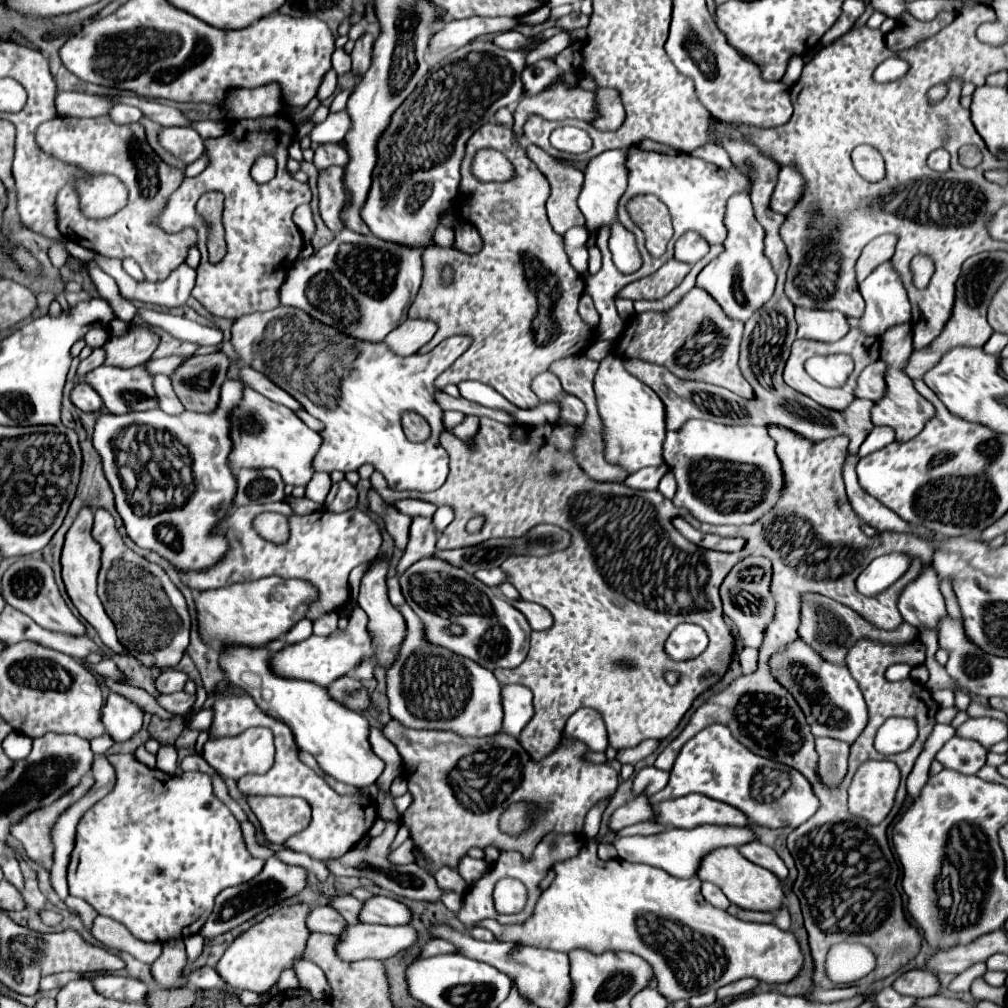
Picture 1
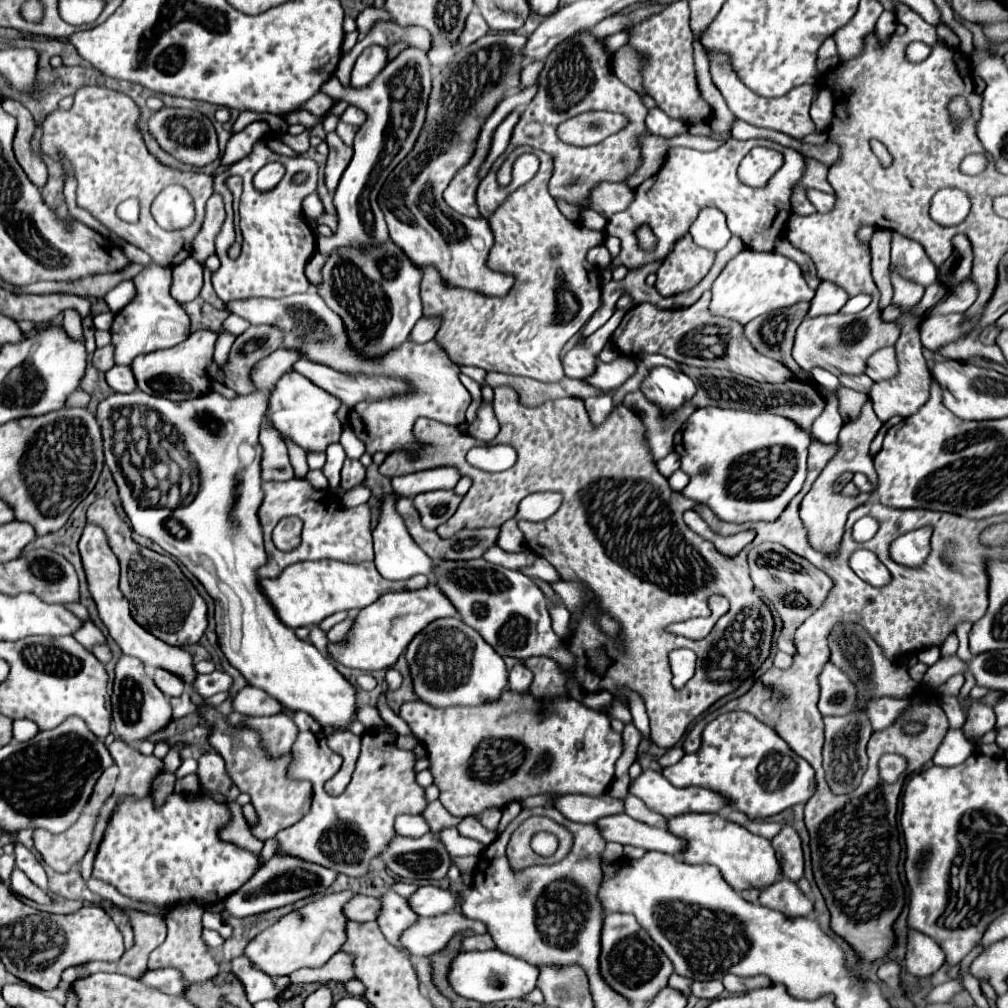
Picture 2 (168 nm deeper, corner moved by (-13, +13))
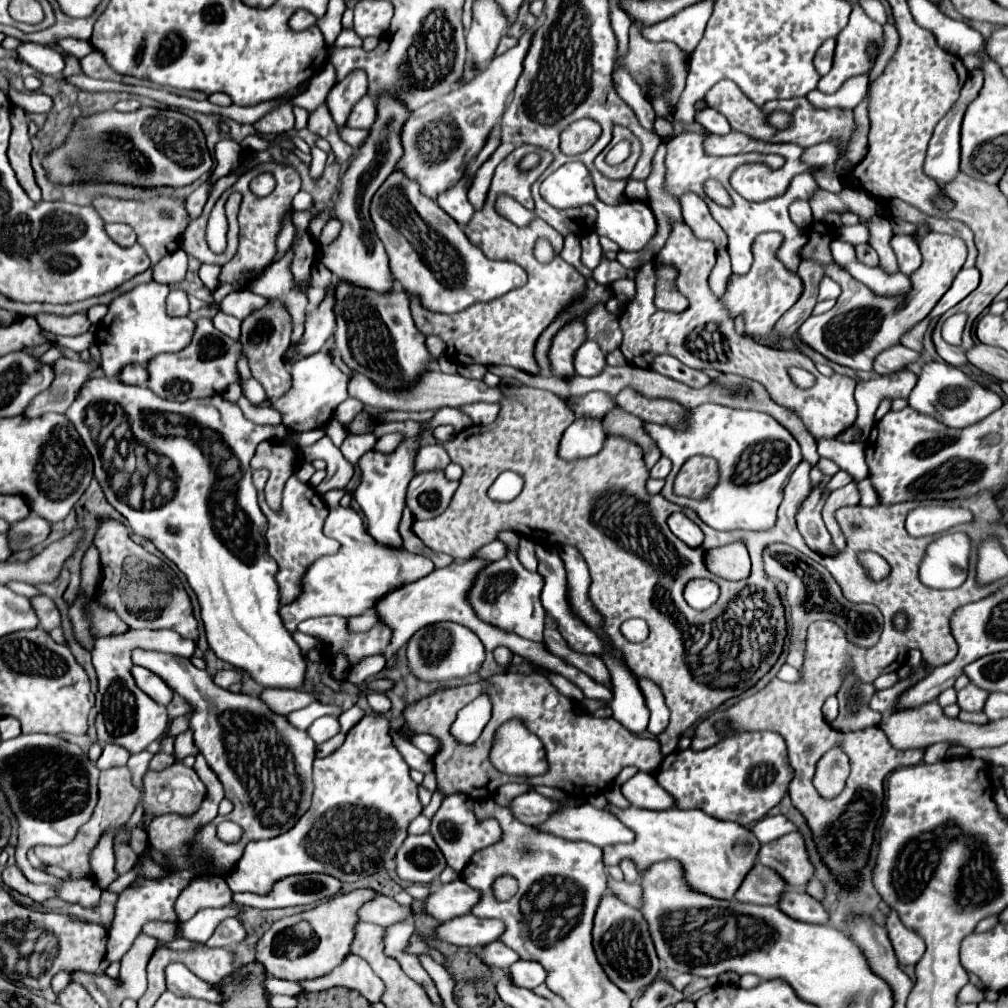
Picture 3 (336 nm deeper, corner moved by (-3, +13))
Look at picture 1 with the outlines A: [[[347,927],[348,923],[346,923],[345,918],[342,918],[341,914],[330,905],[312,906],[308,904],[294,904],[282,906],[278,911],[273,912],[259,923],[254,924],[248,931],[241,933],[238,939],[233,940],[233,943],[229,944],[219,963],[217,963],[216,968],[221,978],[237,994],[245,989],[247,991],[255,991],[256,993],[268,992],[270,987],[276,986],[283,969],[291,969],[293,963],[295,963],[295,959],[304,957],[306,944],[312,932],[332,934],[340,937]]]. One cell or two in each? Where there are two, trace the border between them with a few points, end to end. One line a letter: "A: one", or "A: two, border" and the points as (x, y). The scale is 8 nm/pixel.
A: two, border (312, 906), (306, 916), (306, 926), (312, 931)

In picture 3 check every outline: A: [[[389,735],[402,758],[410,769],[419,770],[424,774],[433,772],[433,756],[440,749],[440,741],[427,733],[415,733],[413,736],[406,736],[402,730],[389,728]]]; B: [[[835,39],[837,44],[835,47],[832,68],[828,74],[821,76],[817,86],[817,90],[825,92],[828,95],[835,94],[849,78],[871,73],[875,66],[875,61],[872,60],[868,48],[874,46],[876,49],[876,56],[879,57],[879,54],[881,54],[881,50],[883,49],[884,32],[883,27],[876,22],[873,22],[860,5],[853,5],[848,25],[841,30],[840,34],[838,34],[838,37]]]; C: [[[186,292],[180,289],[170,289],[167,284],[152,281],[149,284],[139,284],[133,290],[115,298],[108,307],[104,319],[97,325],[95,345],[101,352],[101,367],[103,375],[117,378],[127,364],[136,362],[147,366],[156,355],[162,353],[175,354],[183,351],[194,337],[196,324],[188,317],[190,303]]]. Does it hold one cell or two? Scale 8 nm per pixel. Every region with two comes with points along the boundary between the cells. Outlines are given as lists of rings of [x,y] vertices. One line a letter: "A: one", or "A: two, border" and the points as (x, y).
A: two, border (400, 731), (399, 733), (402, 736), (432, 757)
B: one
C: two, border (170, 289), (166, 296), (166, 311), (173, 316), (187, 317)

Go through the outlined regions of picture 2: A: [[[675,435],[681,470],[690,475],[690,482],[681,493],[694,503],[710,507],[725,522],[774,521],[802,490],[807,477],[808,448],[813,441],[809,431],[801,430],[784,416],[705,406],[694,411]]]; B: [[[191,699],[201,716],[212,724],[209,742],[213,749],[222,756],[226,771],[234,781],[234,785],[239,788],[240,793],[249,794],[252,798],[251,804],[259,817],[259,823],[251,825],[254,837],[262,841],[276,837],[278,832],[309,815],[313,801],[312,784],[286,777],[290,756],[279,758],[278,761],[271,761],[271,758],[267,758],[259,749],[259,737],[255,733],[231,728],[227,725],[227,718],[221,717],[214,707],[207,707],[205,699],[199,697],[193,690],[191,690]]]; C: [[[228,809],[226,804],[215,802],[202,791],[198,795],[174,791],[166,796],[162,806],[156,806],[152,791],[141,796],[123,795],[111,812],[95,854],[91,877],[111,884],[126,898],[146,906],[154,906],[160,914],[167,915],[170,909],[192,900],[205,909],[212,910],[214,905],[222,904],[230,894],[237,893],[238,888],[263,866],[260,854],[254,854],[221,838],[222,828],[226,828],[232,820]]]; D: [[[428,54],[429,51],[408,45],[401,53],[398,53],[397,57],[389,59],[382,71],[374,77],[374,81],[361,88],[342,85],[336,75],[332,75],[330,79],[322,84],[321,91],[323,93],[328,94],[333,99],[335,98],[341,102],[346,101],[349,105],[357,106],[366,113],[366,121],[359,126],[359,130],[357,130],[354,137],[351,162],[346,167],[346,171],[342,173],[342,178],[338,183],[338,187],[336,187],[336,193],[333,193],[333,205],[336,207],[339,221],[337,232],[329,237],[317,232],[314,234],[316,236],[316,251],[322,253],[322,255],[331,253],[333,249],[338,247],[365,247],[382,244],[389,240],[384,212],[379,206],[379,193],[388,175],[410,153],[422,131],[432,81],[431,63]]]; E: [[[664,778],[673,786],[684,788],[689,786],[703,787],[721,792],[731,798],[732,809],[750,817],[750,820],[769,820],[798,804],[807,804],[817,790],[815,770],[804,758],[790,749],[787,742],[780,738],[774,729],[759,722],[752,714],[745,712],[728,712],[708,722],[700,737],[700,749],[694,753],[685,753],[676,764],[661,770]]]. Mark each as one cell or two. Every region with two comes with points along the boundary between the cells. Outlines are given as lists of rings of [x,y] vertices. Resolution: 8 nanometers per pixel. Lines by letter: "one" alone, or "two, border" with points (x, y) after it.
A: one
B: one
C: one
D: one
E: one

